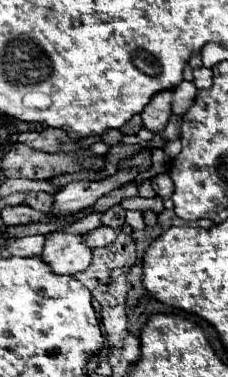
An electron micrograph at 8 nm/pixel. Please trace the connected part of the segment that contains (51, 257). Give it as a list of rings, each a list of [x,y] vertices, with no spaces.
[[[52,232],[46,236],[42,260],[48,262],[56,274],[76,274],[90,266],[92,248],[86,246],[84,234]]]

